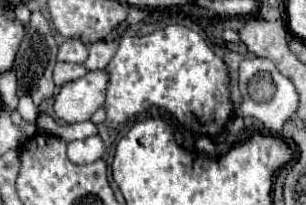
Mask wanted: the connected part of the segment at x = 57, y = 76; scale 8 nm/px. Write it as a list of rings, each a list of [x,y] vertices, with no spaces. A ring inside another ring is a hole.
[[[56,63],[54,69],[54,83],[56,87],[62,87],[70,81],[76,81],[80,77],[84,77],[88,71],[84,65],[76,65],[76,63]]]

